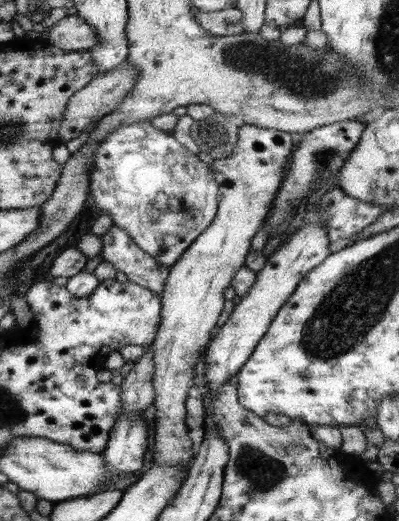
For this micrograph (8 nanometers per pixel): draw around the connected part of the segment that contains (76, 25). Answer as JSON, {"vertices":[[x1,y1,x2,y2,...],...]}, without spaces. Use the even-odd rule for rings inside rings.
{"vertices":[[65,16,47,29,47,41,65,51,90,51,101,39,97,37,95,29,79,16]]}

